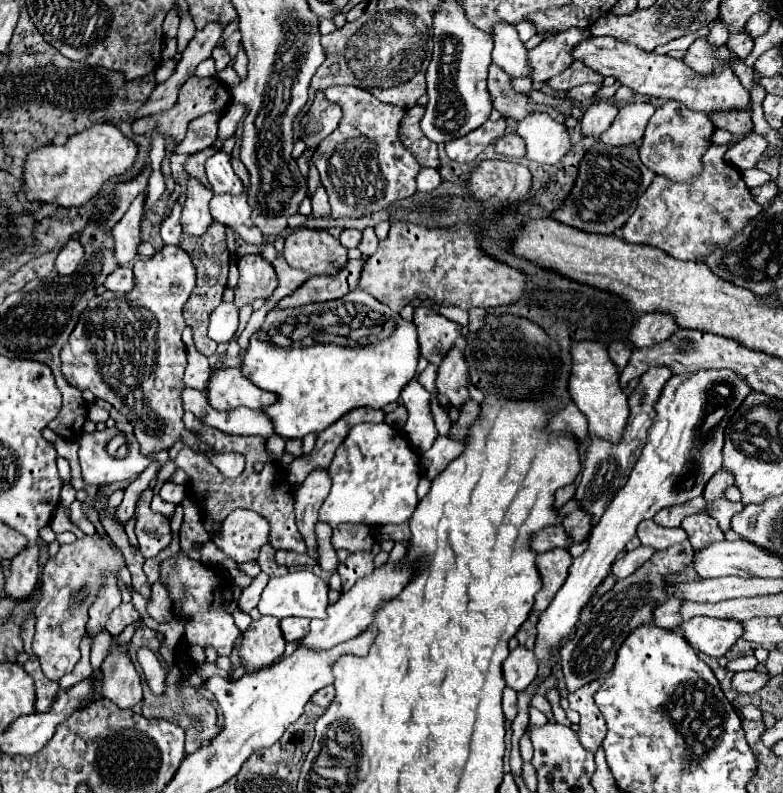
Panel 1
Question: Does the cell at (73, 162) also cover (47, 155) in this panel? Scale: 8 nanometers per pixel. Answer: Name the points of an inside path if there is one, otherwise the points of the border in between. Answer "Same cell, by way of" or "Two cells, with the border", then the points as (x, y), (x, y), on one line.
Same cell, by way of (60, 156)

